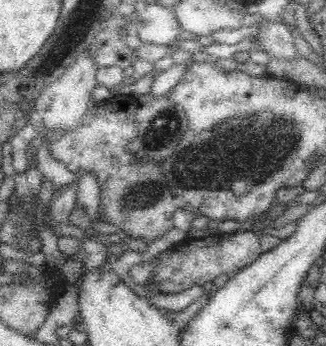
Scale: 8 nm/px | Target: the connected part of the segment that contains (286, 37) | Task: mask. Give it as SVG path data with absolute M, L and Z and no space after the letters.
M267 21L257 27L259 30L256 42L260 44L261 50L269 54L270 58L291 62L298 57L298 49L296 49L292 34L284 23Z

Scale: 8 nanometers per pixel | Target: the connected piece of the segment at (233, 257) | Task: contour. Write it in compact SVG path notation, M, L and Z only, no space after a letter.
M252 231L219 233L201 239L185 239L157 255L160 264L154 270L152 280L162 294L181 293L204 283L212 283L222 274L230 275L239 272L252 264L263 253L260 239Z

